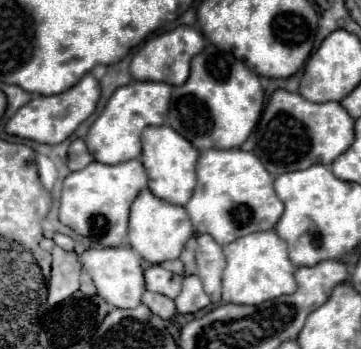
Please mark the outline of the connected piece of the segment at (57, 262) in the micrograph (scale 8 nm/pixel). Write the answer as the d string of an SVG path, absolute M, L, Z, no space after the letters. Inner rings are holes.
M44 238L40 246L52 254L52 276L48 288L48 304L56 306L62 300L70 298L78 292L78 278L80 278L80 264L74 252L66 252L54 244L54 240Z

